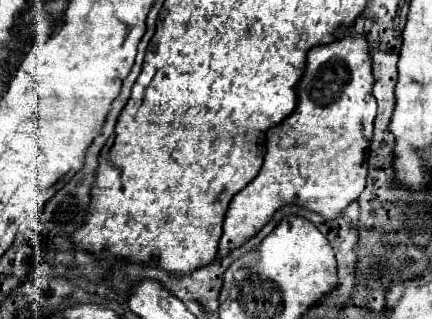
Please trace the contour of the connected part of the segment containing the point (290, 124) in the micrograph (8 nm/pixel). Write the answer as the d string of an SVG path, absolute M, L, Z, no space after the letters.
M354 29L344 31L342 39L336 39L334 43L328 43L328 45L322 45L322 47L314 47L308 53L306 73L304 73L302 81L298 83L298 105L296 105L292 115L288 115L282 123L278 123L276 127L266 131L266 157L264 157L264 165L262 165L260 173L256 175L256 179L250 181L240 193L236 193L232 197L232 201L228 205L228 211L226 211L224 233L222 233L222 239L220 239L220 247L218 247L218 257L216 259L226 257L230 251L238 249L248 239L252 239L274 217L274 213L280 207L284 207L284 205L298 205L298 207L304 207L304 209L308 209L312 213L318 213L326 221L332 221L332 219L336 219L340 215L340 211L344 211L352 201L356 201L360 197L360 193L364 191L364 185L366 185L366 169L368 169L366 167L366 155L368 155L368 147L370 147L370 139L372 139L372 127L374 127L374 117L376 117L376 99L372 95L372 85L374 85L374 77L372 77L372 61L370 61L370 55L368 55L368 43L366 43L366 37L354 33Z

